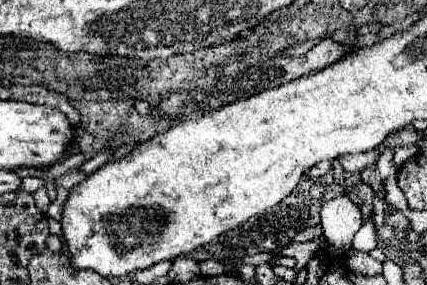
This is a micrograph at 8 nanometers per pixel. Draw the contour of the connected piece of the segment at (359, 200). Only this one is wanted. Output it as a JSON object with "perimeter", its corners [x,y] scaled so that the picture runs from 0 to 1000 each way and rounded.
{"perimeter":[[[838,635],[824,656],[810,656],[810,684],[820,691],[820,705],[834,726],[843,726],[852,775],[876,754],[876,726],[871,726],[871,656],[867,649]]]}

